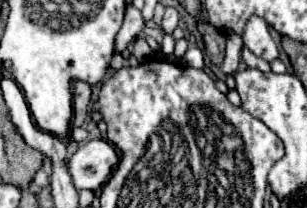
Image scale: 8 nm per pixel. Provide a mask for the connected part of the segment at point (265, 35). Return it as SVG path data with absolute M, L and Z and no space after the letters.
M252 16L248 26L246 26L246 32L242 36L244 44L260 58L264 58L266 62L272 62L278 58L278 46L276 42L272 40L270 36L270 30L268 30L268 24L258 18L258 16Z

